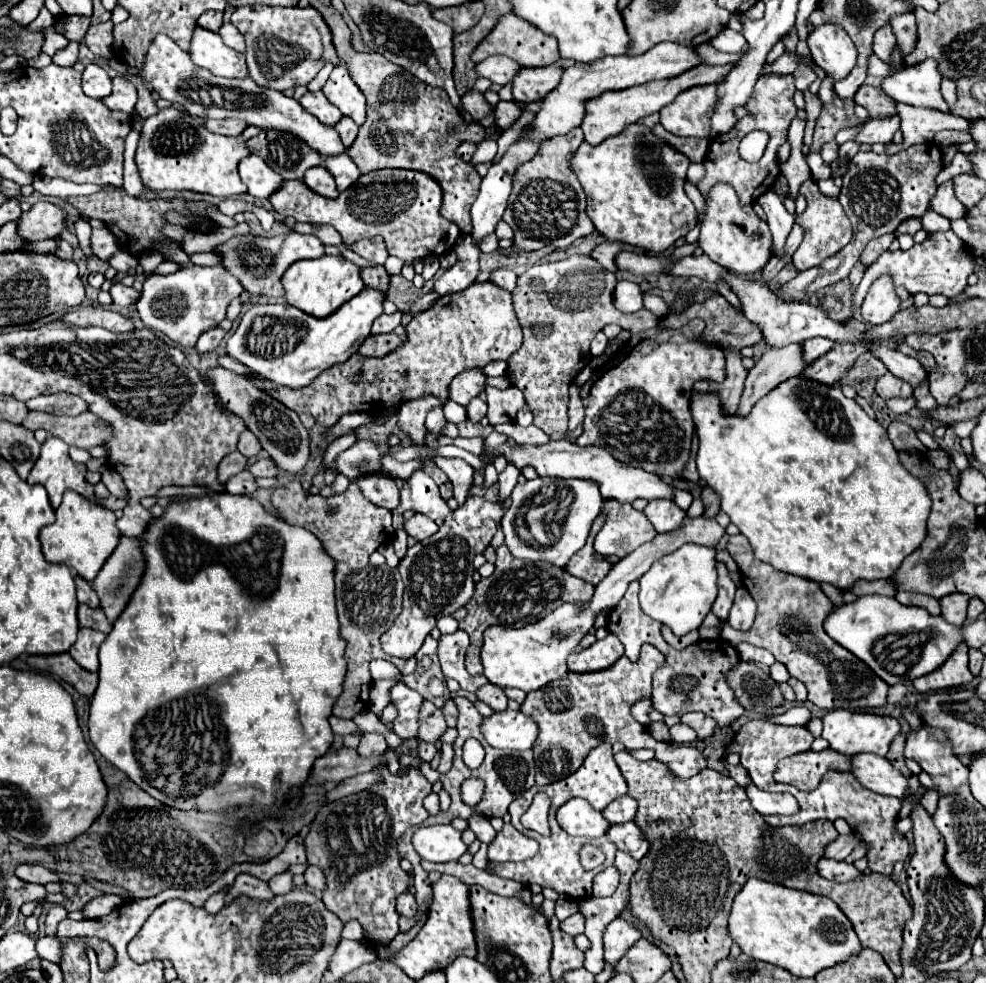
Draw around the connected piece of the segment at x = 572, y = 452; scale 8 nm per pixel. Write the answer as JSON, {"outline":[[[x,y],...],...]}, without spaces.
{"outline":[[[549,441],[547,445],[519,445],[519,447],[509,447],[507,443],[503,443],[501,447],[497,447],[497,451],[493,455],[503,453],[507,457],[507,461],[513,461],[519,469],[523,469],[525,465],[531,465],[537,469],[537,473],[541,477],[551,475],[551,477],[563,477],[563,479],[587,479],[587,481],[595,481],[599,483],[599,491],[605,499],[619,499],[621,503],[633,503],[637,497],[643,497],[647,501],[651,499],[659,499],[659,497],[673,497],[671,493],[671,485],[655,475],[655,473],[647,473],[643,469],[625,465],[621,461],[617,461],[609,451],[605,451],[603,447],[579,447],[575,443],[569,441]]]}

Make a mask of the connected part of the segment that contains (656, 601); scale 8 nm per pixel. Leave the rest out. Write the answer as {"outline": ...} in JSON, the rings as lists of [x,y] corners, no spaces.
{"outline":[[[687,543],[655,561],[651,569],[639,579],[639,585],[639,605],[649,617],[671,627],[675,635],[685,635],[693,629],[699,629],[717,597],[715,549]]]}

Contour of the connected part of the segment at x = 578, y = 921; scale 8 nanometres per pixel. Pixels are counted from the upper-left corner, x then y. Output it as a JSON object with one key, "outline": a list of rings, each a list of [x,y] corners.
{"outline":[[[575,913],[561,923],[561,931],[569,933],[569,935],[579,935],[579,933],[583,933],[583,929],[585,929],[585,921],[583,921],[581,913]]]}

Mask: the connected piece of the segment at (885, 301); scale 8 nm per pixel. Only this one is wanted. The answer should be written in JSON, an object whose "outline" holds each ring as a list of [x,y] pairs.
{"outline":[[[881,277],[871,285],[863,305],[861,305],[861,317],[869,325],[881,325],[891,321],[891,317],[901,309],[901,301],[895,295],[895,287],[891,277]]]}

